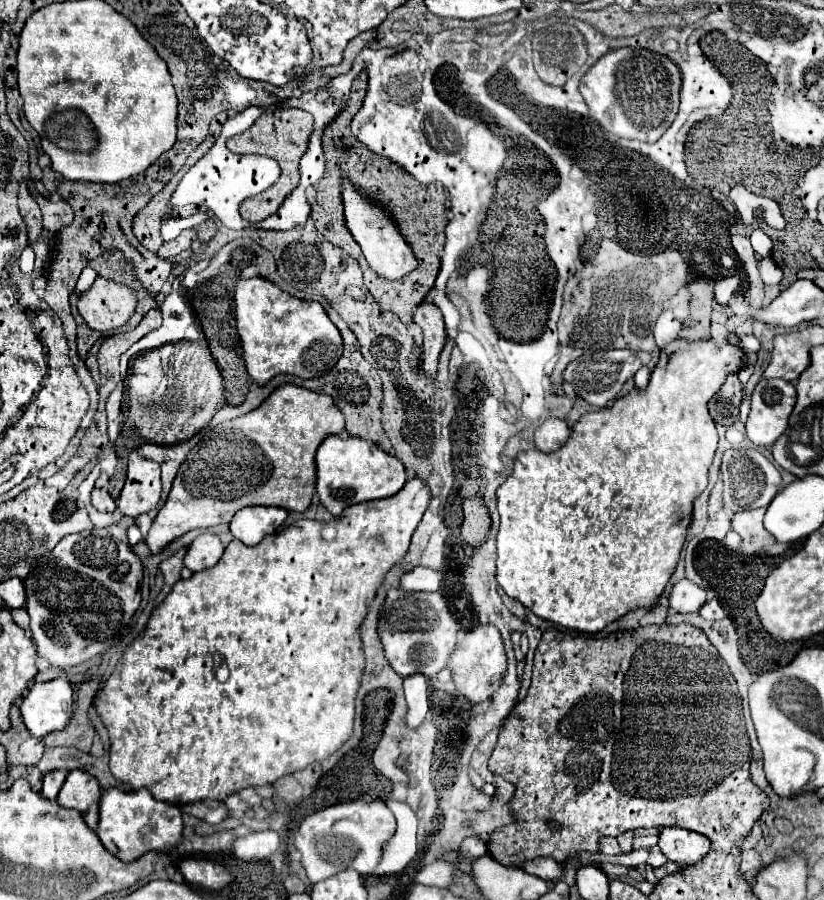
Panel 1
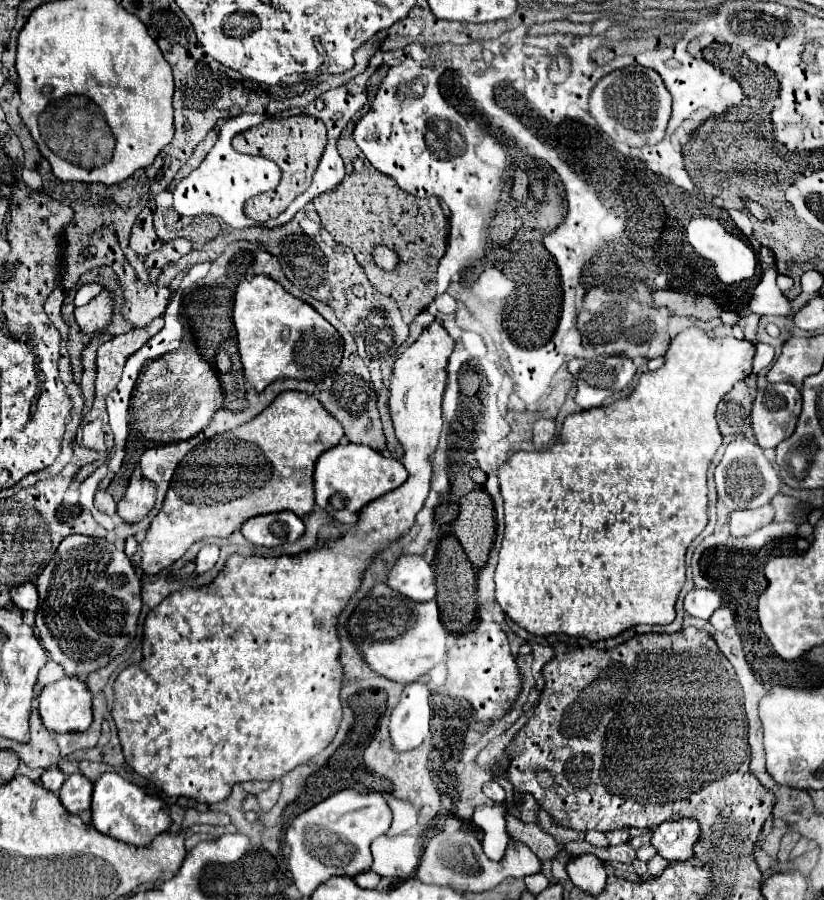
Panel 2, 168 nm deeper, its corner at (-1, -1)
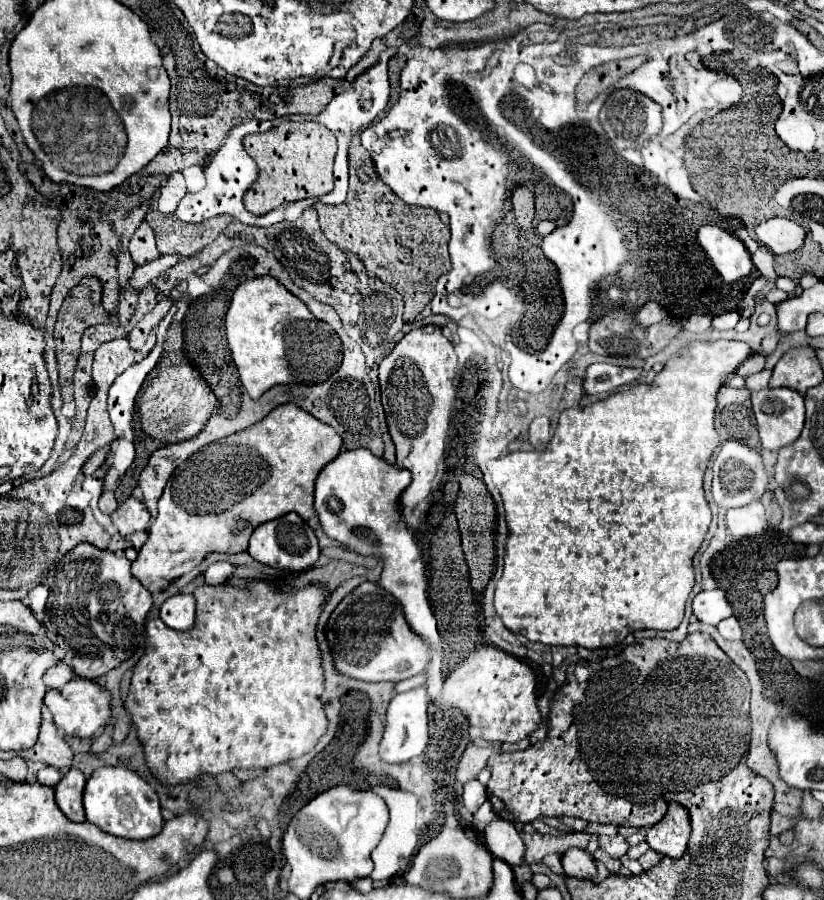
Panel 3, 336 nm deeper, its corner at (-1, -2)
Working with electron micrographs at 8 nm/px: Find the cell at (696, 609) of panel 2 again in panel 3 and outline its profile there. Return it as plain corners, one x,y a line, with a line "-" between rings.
720,588
710,590
710,592
702,590
692,600
692,612
700,622
712,624
712,626
716,626
720,620
732,616
732,608
730,608
730,604

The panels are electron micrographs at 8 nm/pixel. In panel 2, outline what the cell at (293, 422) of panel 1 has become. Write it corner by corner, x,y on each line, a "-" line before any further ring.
286,391
278,395
274,403
270,403
270,407
266,407
266,411
262,411
250,423
226,433
218,433
212,439
200,443
180,461
172,475
164,505
152,519
146,539
140,543
142,557
138,561
138,569
142,569
144,575
156,575
178,561
198,539
230,537
256,515
278,511
292,511
298,517
308,515
314,509
312,479
316,459
324,451
338,445
342,435
342,425
318,403
318,399
300,391

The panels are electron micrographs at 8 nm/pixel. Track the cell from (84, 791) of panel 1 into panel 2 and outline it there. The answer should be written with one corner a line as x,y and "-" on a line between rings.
72,773
64,785
60,787
60,801
66,807
68,813
78,815
84,823
90,823
90,795
92,795
92,783
80,775
80,773

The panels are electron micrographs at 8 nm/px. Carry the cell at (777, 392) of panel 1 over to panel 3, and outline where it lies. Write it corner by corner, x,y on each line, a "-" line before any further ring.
764,388
752,392
752,408
758,424
758,434
762,448
780,450
782,446
792,444
804,428
804,396
790,388

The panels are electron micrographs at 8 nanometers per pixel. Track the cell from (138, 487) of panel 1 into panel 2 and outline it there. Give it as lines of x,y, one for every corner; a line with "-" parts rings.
134,475
130,479
126,495
118,503
118,515
126,523
138,523
150,513
154,503
154,483
142,479
140,475

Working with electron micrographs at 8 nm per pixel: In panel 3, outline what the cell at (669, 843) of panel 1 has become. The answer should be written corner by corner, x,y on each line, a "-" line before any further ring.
676,802
668,804
666,816
648,830
648,846
668,858
682,858
690,840
690,816
686,808

